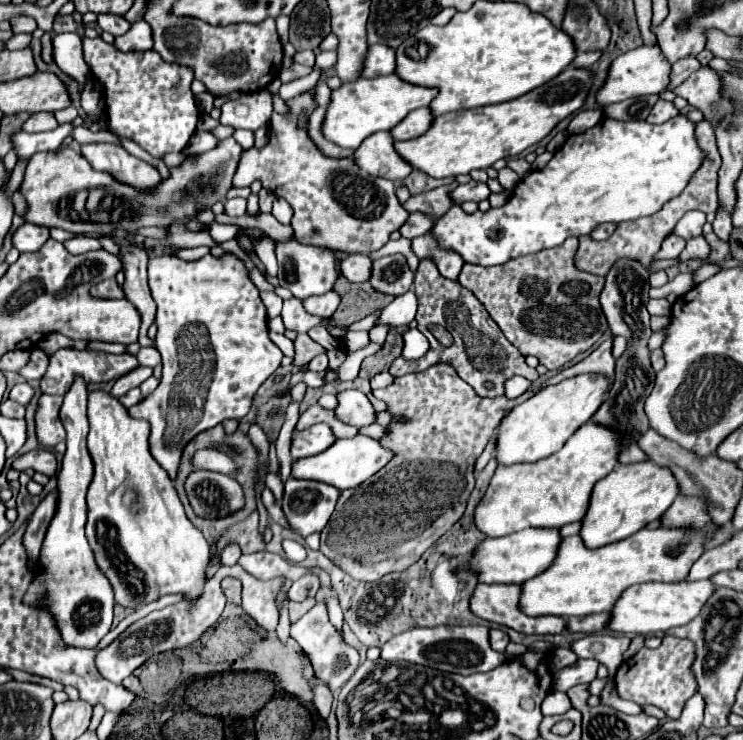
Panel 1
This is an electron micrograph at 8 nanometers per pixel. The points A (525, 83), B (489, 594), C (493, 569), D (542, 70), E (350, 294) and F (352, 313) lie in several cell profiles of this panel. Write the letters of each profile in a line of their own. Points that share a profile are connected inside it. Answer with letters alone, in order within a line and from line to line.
A D
B
C
E F

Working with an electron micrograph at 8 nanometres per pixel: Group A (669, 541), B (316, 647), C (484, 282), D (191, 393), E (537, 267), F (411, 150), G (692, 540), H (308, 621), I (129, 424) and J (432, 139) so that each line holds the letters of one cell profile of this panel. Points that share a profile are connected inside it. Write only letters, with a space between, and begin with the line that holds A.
A G
B H
C E
D
F J
I

